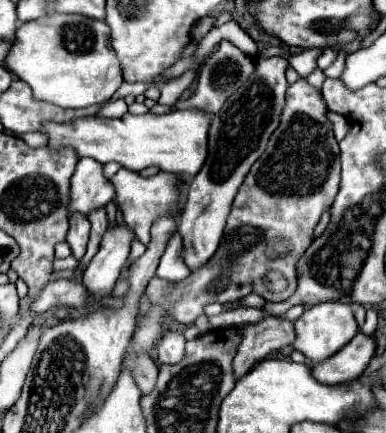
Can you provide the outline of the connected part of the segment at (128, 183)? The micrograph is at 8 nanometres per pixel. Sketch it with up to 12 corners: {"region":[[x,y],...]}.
{"region":[[119,169],[109,181],[135,237],[175,213],[183,177]]}

